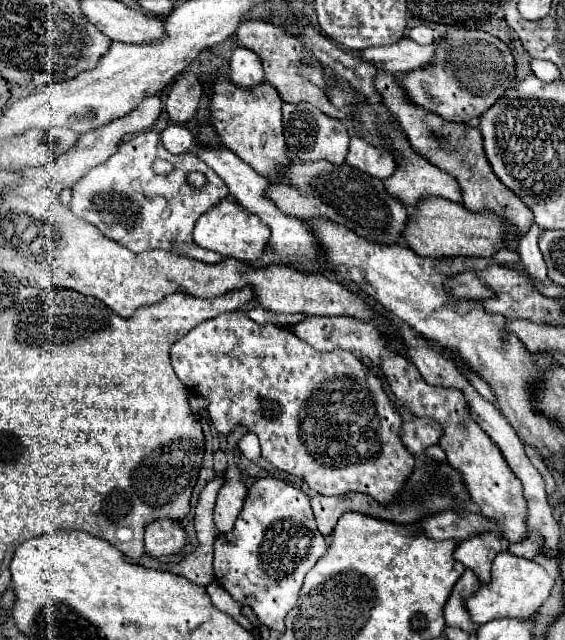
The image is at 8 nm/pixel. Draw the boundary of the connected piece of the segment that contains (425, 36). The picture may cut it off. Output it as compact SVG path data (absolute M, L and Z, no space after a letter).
M417 26L417 28L411 28L409 38L411 38L411 40L415 40L417 44L429 44L429 42L433 42L433 40L435 40L433 30L429 30L427 26Z

